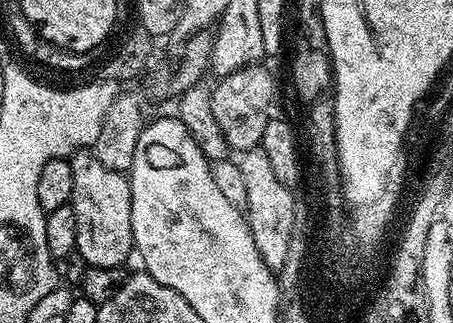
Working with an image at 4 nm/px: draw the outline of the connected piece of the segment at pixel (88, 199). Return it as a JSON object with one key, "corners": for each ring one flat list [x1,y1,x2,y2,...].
{"corners":[[80,149,71,156,74,173,74,193,71,207,78,217,76,250,86,257,90,267,124,267,128,254,134,251,132,242,132,184,123,171,106,169,98,161,95,150]]}

